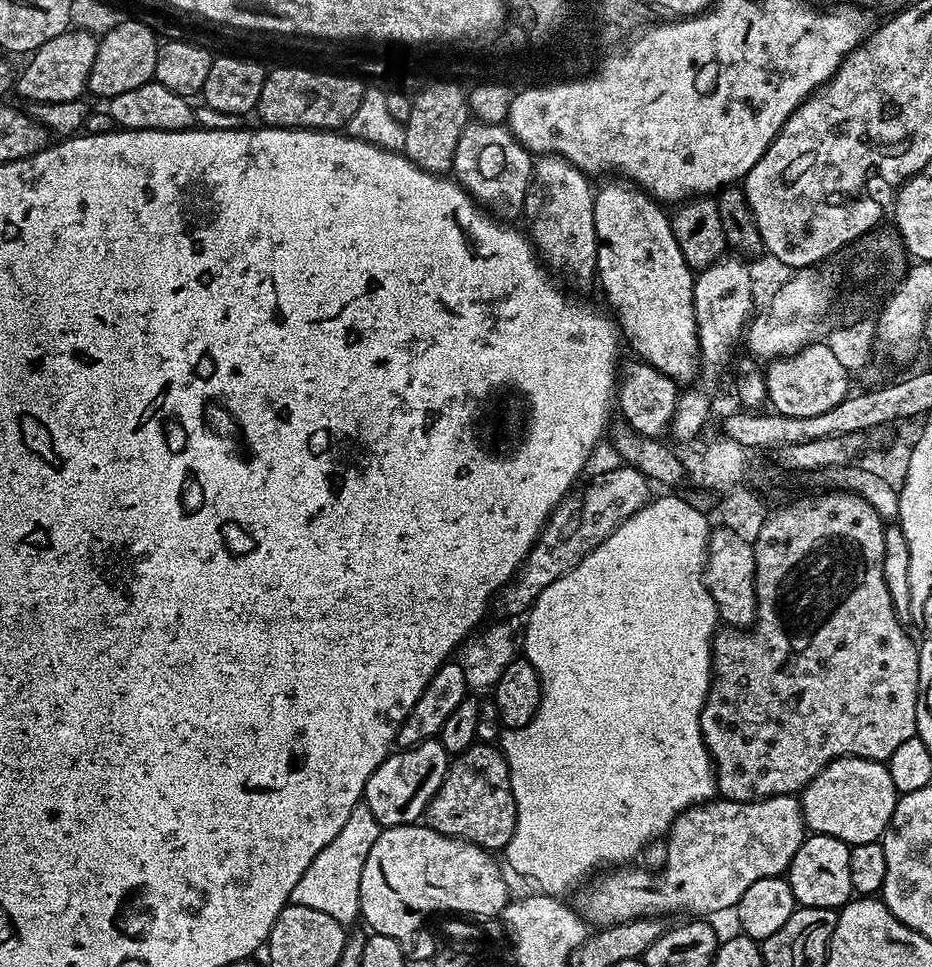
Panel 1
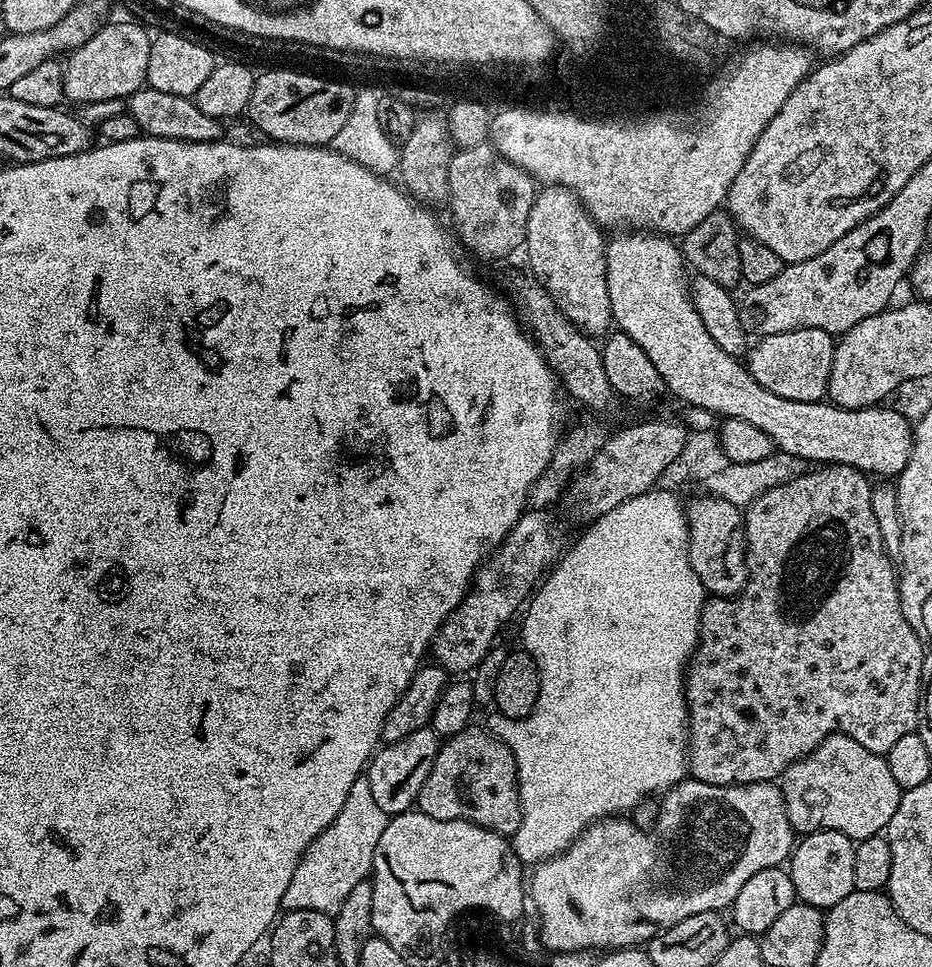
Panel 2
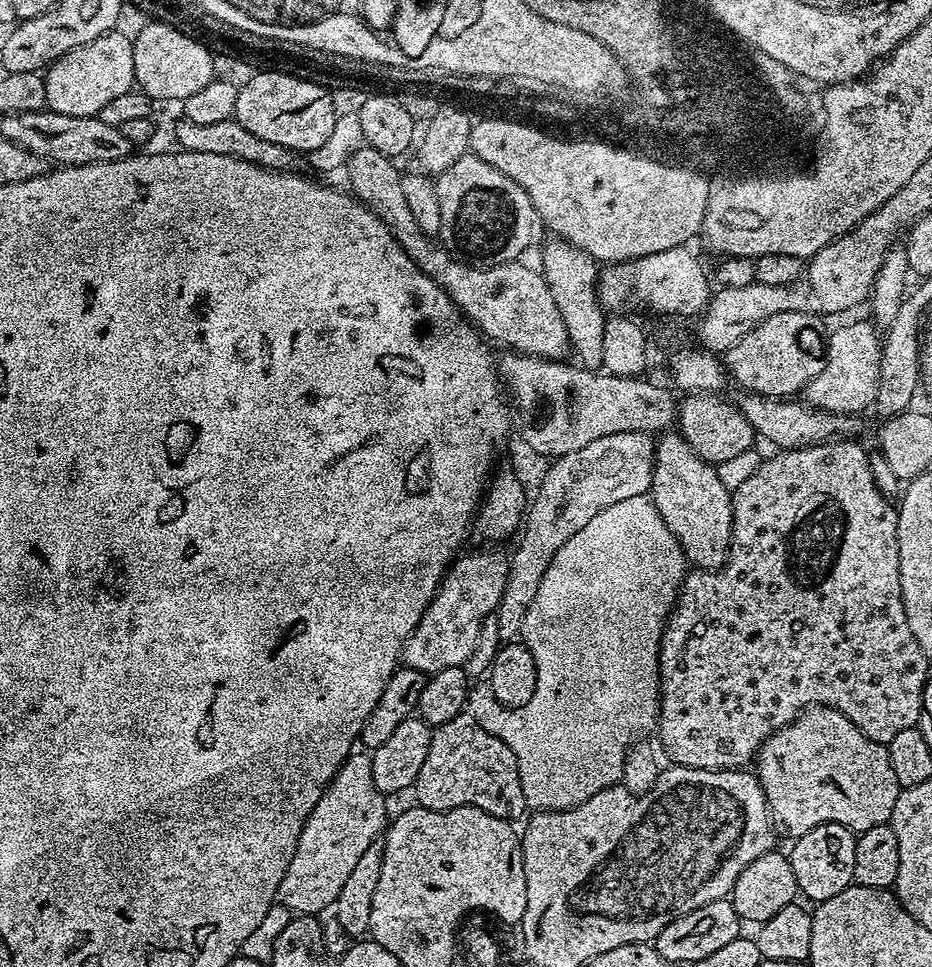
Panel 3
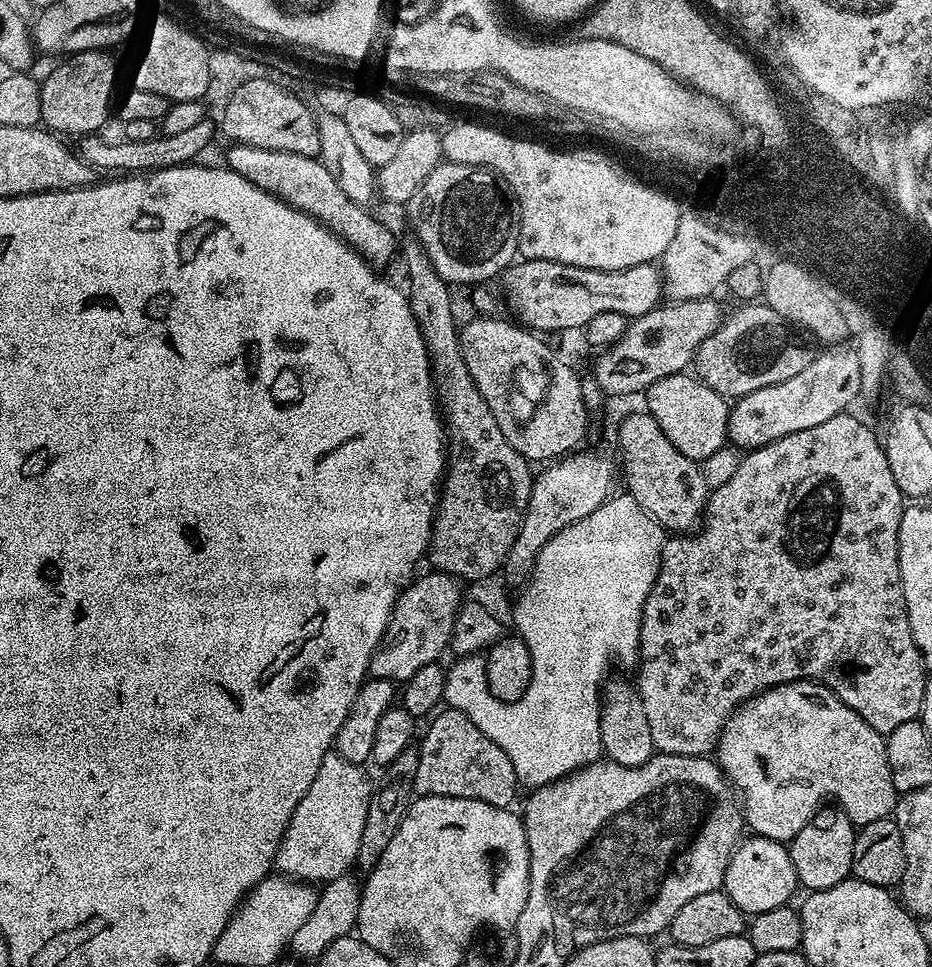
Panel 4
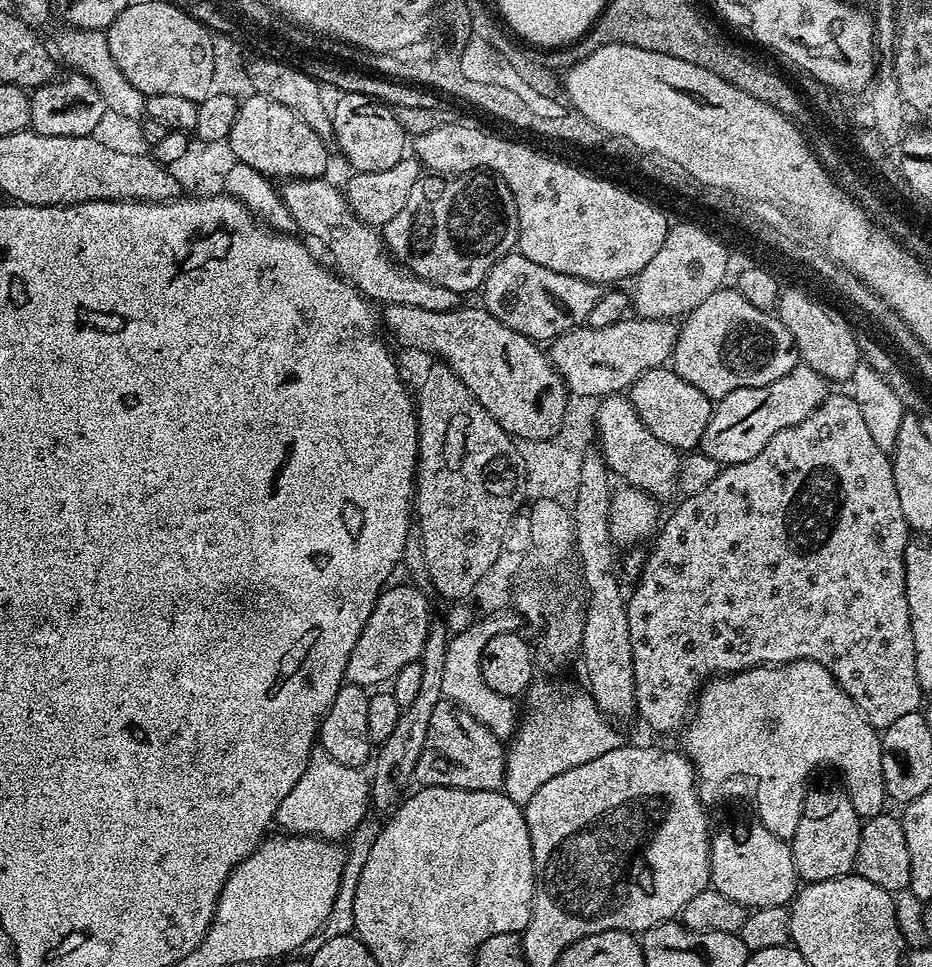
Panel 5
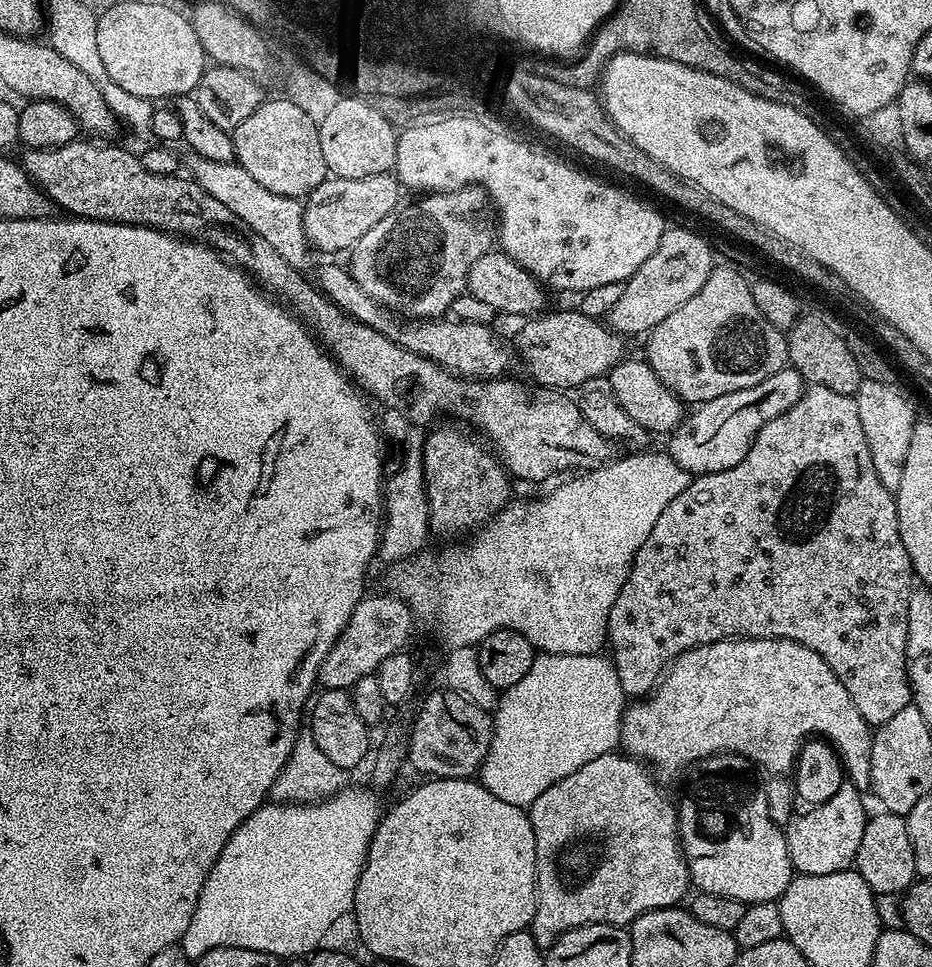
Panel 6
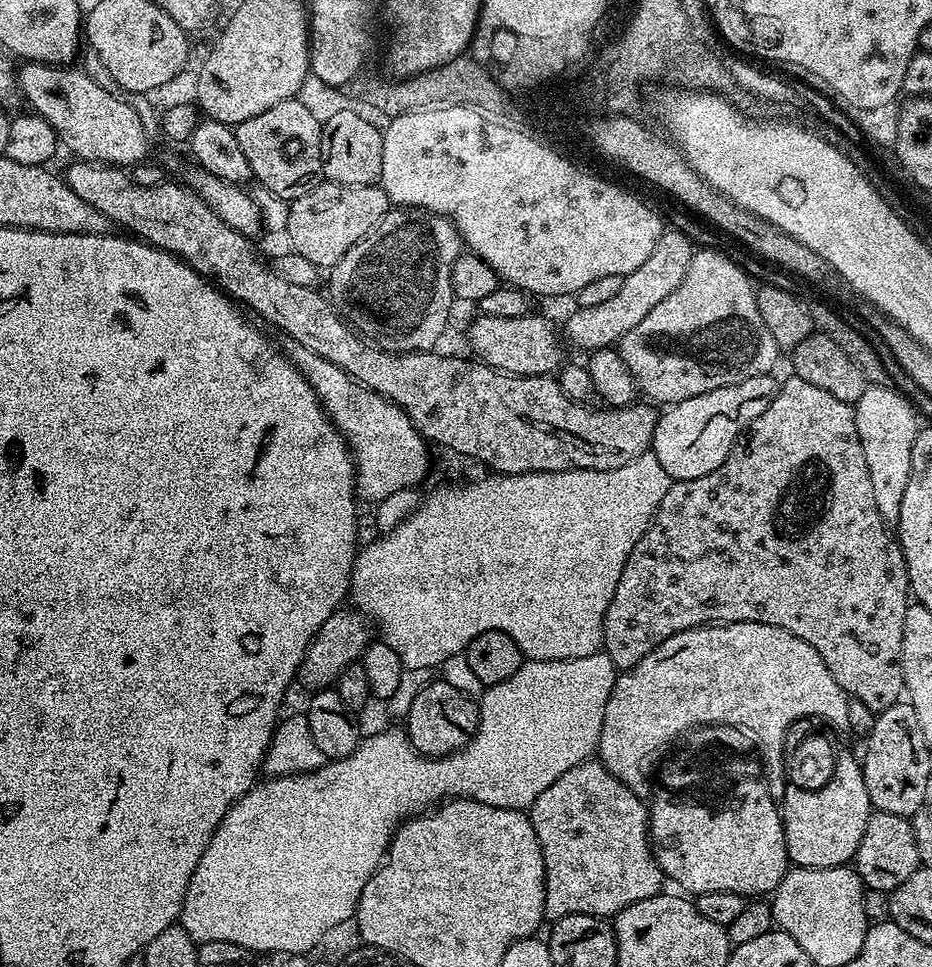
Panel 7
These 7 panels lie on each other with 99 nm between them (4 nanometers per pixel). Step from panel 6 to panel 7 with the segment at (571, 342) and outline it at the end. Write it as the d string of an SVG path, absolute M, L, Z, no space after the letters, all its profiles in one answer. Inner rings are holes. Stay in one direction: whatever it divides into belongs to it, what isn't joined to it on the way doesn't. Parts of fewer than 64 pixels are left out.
M529 314L522 318L494 318L477 315L475 319L476 321L468 328L468 336L472 339L473 353L471 352L471 355L479 363L488 364L500 372L508 372L511 376L546 376L555 373L565 363L565 345L562 343L561 333L557 325L555 328L544 316Z

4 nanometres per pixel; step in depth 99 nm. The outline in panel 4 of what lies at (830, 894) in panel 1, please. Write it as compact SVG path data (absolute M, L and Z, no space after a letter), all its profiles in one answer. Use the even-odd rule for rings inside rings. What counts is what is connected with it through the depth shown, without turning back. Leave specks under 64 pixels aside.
M825 806L816 813L816 817L787 845L790 858L794 862L797 881L805 884L805 889L817 892L830 886L838 886L838 882L849 879L852 871L852 855L857 829L844 811L836 806Z

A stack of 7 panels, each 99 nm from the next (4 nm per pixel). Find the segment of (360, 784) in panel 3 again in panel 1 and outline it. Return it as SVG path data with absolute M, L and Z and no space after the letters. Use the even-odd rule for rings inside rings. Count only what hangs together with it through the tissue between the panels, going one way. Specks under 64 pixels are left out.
M363 802L357 804L350 818L346 818L346 826L342 826L338 838L334 838L334 842L330 842L330 846L318 853L310 866L306 866L306 874L302 874L298 886L294 886L291 903L330 914L334 922L351 926L360 916L362 866L366 866L366 857L374 842L378 842L381 831L380 823L374 814L370 814L368 807Z

